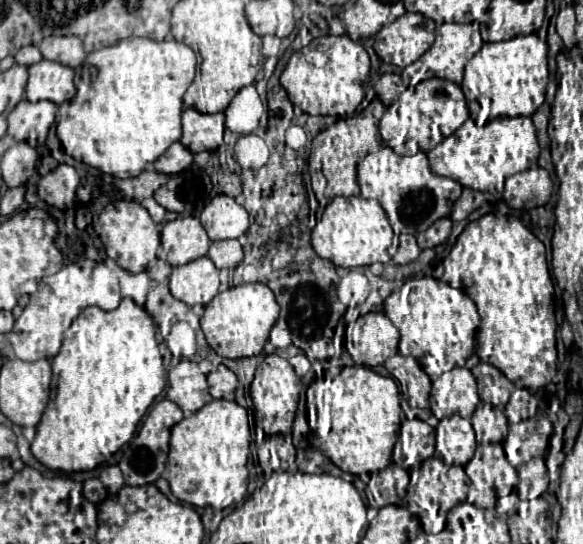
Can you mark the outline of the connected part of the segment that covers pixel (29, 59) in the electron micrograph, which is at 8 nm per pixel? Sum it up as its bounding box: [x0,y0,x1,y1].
[16,47,42,67]

